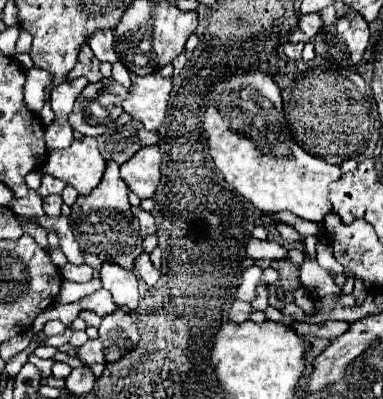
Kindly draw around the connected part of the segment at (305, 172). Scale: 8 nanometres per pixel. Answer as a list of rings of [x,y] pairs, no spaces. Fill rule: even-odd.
[[[253,71],[253,73],[233,75],[227,81],[215,83],[213,91],[209,93],[209,105],[205,107],[203,127],[207,133],[207,143],[215,167],[221,171],[223,179],[229,185],[233,185],[235,191],[239,191],[259,211],[263,213],[291,211],[293,215],[315,223],[323,221],[323,217],[333,211],[329,201],[329,183],[339,179],[343,171],[337,165],[329,165],[317,157],[311,157],[295,143],[283,115],[281,91],[269,75]]]

